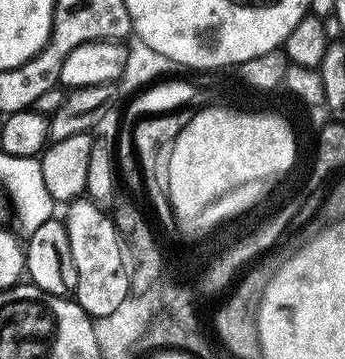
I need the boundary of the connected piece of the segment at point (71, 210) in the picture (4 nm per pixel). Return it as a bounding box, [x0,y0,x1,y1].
[64,199,131,319]

